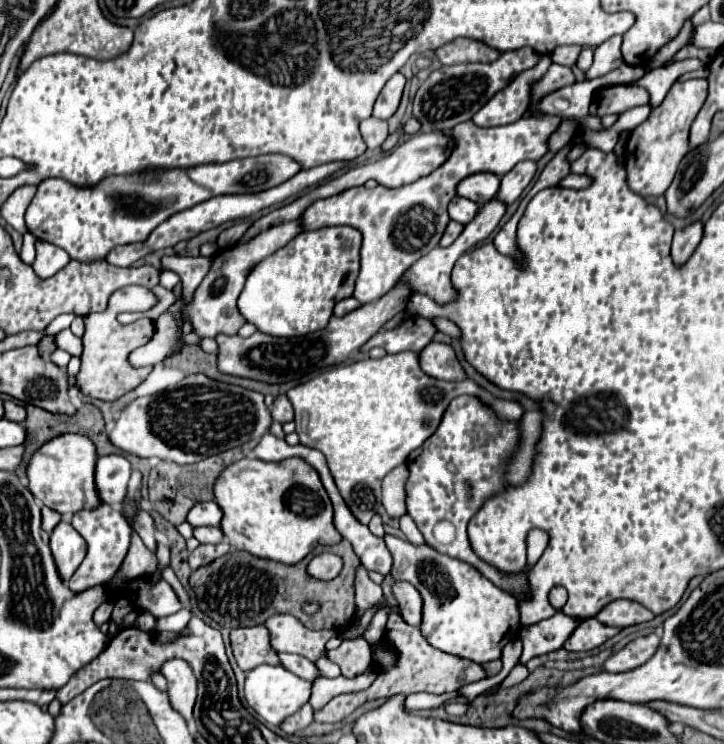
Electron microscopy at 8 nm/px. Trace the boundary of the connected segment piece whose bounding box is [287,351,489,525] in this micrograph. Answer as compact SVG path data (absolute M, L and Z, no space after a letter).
M403 351L395 355L385 355L381 359L361 359L353 363L344 363L329 367L321 374L287 391L289 401L295 409L295 425L301 445L323 451L329 471L335 479L335 485L357 521L367 525L377 513L377 501L381 497L381 479L395 467L405 463L411 451L421 447L429 439L449 407L451 399L459 395L473 395L479 399L489 399L489 393L483 391L473 381L465 379L461 383L437 381L425 375L419 367L419 357L413 351Z

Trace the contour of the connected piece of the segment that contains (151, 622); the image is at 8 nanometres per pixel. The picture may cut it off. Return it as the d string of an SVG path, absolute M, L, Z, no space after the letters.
M141 613L137 617L137 627L143 629L143 631L155 631L157 629L157 619L153 615L149 615L149 613Z

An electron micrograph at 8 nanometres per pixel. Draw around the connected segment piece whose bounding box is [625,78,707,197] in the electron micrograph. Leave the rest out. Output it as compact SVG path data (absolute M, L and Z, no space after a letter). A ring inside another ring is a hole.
M692 78L676 81L665 97L665 101L651 111L649 119L631 131L625 151L625 167L629 187L643 197L659 197L671 185L679 161L689 151L689 127L697 117L699 109L707 99L707 81Z

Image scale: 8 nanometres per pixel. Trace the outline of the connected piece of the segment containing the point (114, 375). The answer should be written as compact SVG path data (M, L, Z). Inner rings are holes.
M111 311L105 313L93 313L85 317L85 333L83 333L83 353L81 353L81 369L77 373L77 387L83 395L103 399L103 401L115 401L121 395L129 393L137 385L141 385L147 375L153 371L151 367L131 367L129 365L129 353L145 343L151 341L155 333L155 323L151 319L139 319L131 325L121 325Z

